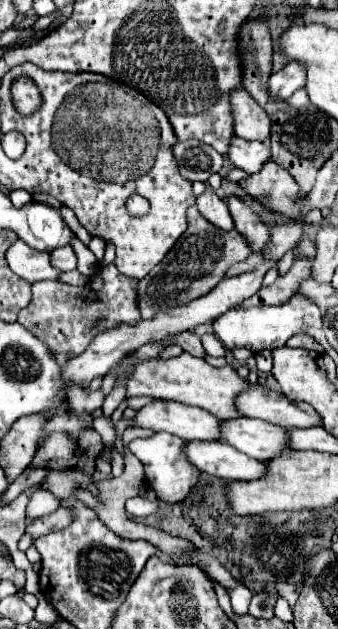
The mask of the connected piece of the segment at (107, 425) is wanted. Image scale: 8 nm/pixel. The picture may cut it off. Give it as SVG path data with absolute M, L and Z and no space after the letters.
M102 415L99 420L94 420L93 427L101 436L104 446L110 449L116 439L112 418Z

